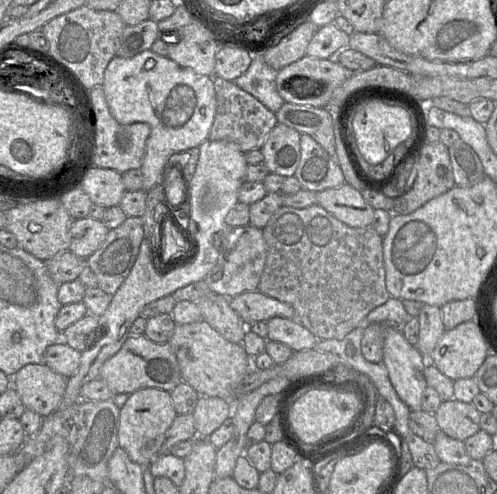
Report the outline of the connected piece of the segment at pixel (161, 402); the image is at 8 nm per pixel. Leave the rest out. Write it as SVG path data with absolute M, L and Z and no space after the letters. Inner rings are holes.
M141 388L129 395L120 409L118 445L135 463L149 467L159 455L167 429L173 423L177 413L174 409L170 392L159 388Z

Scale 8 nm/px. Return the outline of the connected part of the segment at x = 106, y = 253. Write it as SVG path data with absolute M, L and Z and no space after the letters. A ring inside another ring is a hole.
M127 217L114 229L110 229L101 246L86 259L86 264L94 272L98 288L112 296L130 273L139 253L144 235L141 217Z

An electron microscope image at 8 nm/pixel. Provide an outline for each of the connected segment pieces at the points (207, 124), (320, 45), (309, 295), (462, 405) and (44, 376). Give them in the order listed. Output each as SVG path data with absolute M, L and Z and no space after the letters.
M148 49L129 58L115 55L105 69L102 87L110 113L118 123L126 125L141 122L150 126L143 163L139 168L143 175L142 191L148 192L156 184L163 185L163 171L173 154L199 147L208 139L216 114L213 77L199 74Z
M333 21L318 28L307 47L306 55L317 58L336 58L342 49L348 47L349 41L350 35Z
M318 204L299 209L281 206L262 228L262 233L267 252L258 290L291 305L295 319L318 339L343 339L373 309L390 298L385 283L383 237L372 226L350 227Z
M453 398L442 401L434 416L443 433L465 441L480 430L480 414L472 403Z
M44 363L27 364L11 378L11 386L27 410L46 417L57 409L67 386L67 378Z

